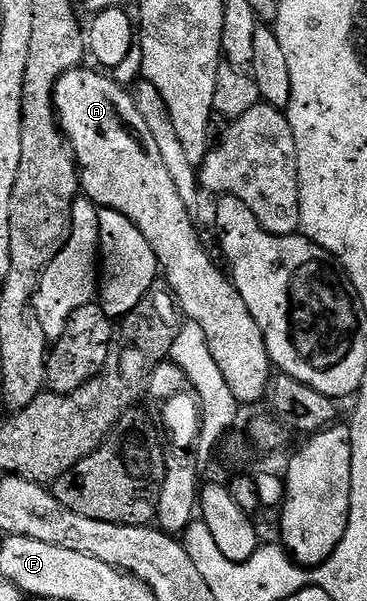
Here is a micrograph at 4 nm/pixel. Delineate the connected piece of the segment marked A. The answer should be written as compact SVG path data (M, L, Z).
M87 67L66 72L56 82L54 94L59 127L79 167L82 195L99 208L123 212L145 234L145 242L153 246L160 269L165 270L166 287L175 295L180 313L201 326L205 342L209 342L209 354L217 361L221 378L229 382L229 390L243 406L263 400L271 387L273 365L261 326L249 314L249 306L245 306L245 298L241 298L230 275L224 269L222 272L203 249L191 221L192 209L181 202L181 194L177 194L177 186L173 186L173 178L165 170L161 150L157 150L145 118L141 118L134 95L110 80L110 75Z

